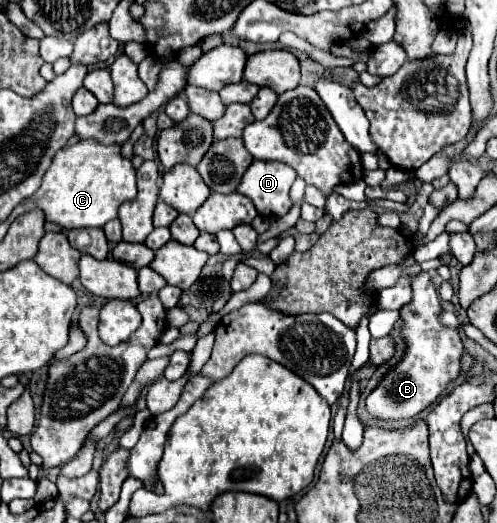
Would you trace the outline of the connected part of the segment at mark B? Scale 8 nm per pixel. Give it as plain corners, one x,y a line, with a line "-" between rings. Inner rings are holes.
421,273
411,283
411,287
413,297
401,307
401,337
405,341
405,353
401,361
381,377
379,385
367,395
365,401
367,413
381,421
411,421
429,405
433,405
459,377
459,357
463,353
459,329
447,327
439,321
443,307
427,273

